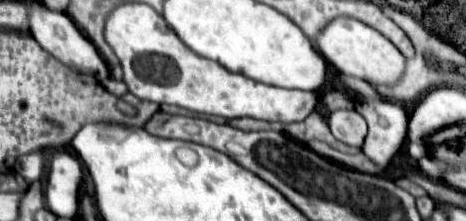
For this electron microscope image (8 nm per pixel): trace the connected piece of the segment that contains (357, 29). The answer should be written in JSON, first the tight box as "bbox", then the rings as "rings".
{"bbox":[315,16,405,84],"rings":[[[347,16],[333,18],[317,34],[315,46],[317,46],[317,52],[339,72],[367,80],[369,84],[395,84],[401,78],[405,68],[405,56],[383,34]]]}

